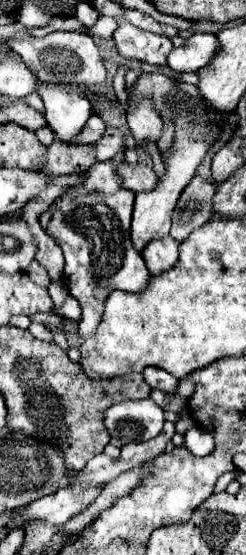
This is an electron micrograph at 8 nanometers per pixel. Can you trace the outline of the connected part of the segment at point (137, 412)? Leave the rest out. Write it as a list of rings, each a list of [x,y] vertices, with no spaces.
[[[145,398],[145,400],[123,400],[123,402],[113,404],[105,412],[105,426],[107,426],[109,434],[113,438],[119,438],[123,446],[131,444],[131,442],[147,442],[147,440],[155,438],[161,432],[163,422],[165,422],[163,410],[151,398]]]

